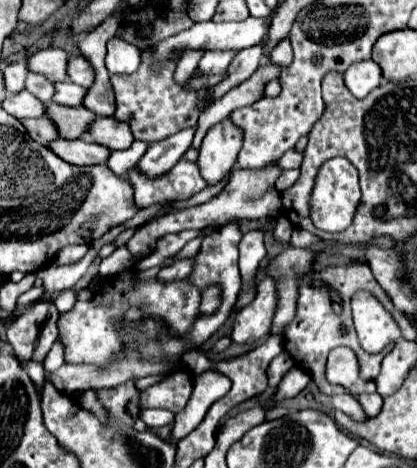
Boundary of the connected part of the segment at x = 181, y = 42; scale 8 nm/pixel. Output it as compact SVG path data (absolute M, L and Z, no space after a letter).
M248 17L244 21L238 21L238 23L214 23L214 21L202 21L202 23L196 23L194 27L174 35L174 37L168 37L164 41L160 41L156 45L156 59L158 61L166 61L172 57L172 53L176 49L246 49L246 47L252 47L260 41L266 39L268 35L268 25L270 25L270 17L262 17L262 19L256 19L256 17Z

